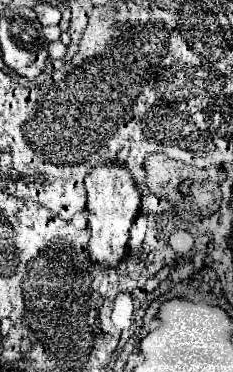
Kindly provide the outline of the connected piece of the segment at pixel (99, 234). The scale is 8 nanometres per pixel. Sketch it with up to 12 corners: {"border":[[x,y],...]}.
{"border":[[99,162],[85,178],[89,262],[127,256],[141,192]]}

